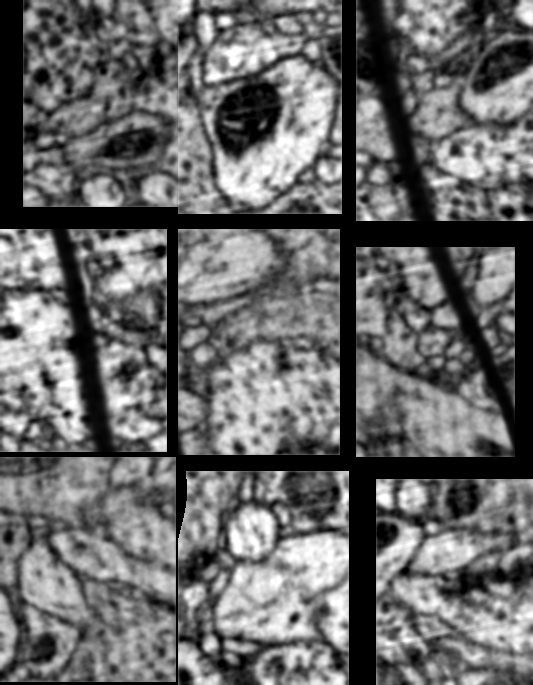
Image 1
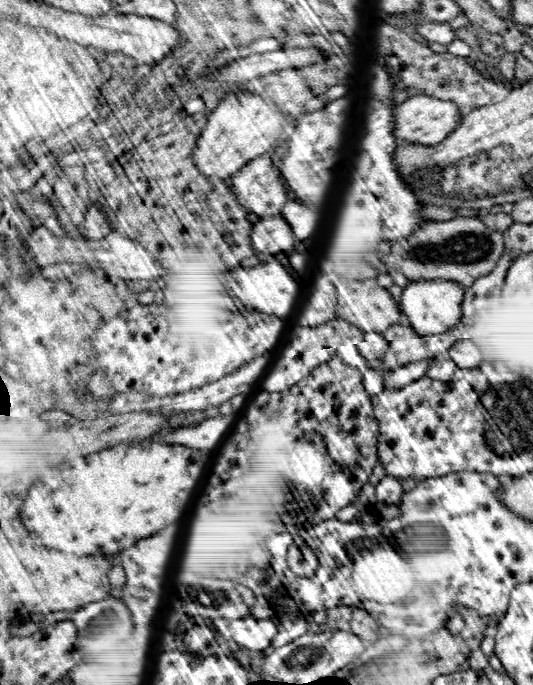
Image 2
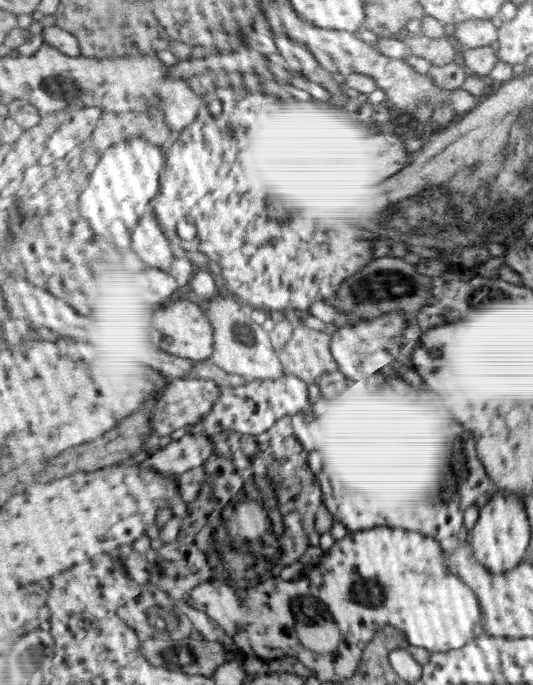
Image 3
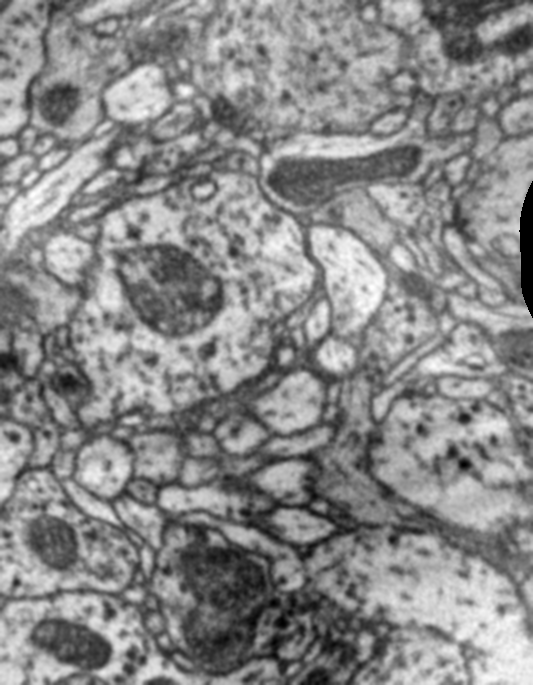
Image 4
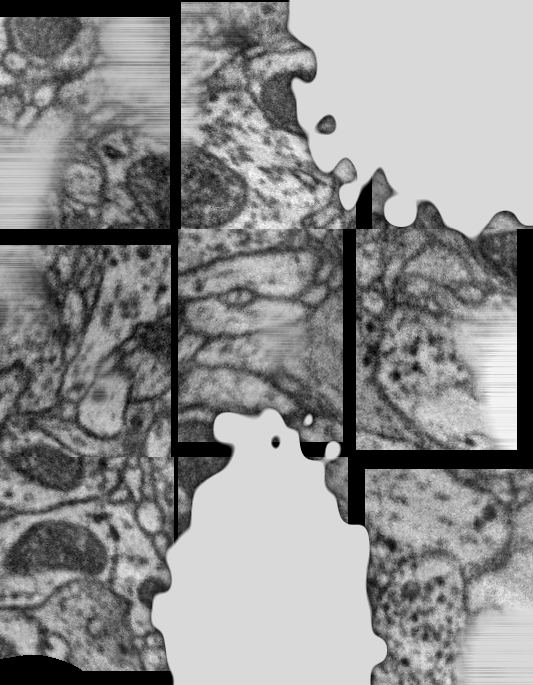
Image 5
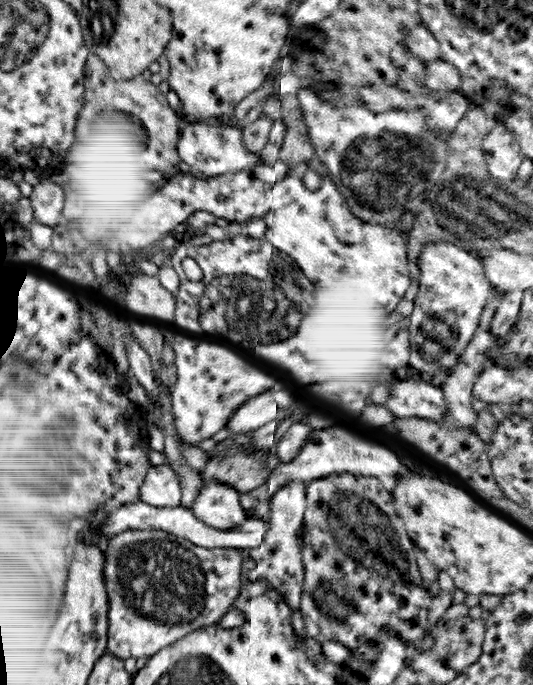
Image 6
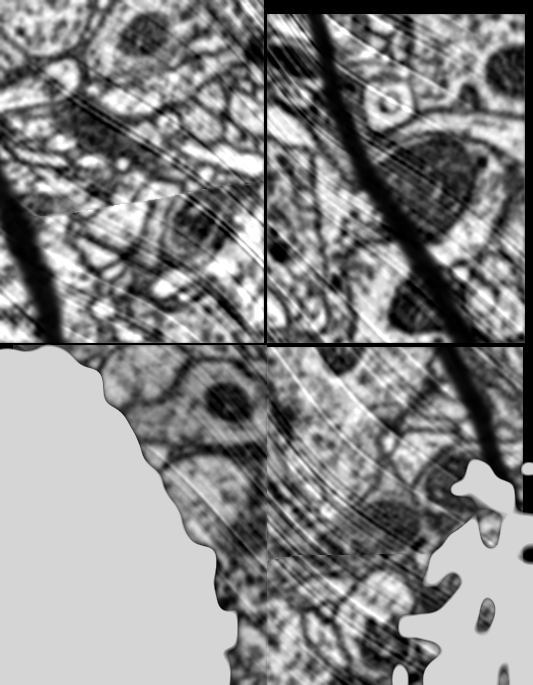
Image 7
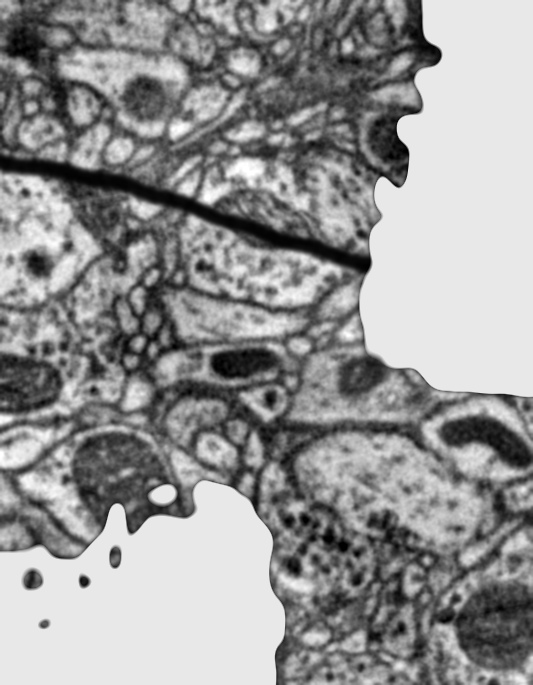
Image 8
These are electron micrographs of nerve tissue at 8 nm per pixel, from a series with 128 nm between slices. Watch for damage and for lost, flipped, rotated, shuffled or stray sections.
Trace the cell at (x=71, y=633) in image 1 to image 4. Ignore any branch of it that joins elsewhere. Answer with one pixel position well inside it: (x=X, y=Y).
(x=316, y=325)

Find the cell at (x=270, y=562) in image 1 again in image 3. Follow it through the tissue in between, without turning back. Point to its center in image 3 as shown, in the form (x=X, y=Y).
(x=519, y=604)

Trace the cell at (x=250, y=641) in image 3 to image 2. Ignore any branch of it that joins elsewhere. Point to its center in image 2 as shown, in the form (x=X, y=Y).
(x=455, y=542)

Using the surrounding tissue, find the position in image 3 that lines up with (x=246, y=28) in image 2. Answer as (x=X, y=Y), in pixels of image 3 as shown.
(x=133, y=53)

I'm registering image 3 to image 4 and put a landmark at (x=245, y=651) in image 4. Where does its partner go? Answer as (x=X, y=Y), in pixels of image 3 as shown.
(x=228, y=571)

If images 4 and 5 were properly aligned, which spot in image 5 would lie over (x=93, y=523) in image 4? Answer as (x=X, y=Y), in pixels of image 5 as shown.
(x=89, y=456)

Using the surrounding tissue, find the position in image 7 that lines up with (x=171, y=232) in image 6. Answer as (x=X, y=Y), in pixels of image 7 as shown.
(x=117, y=146)

